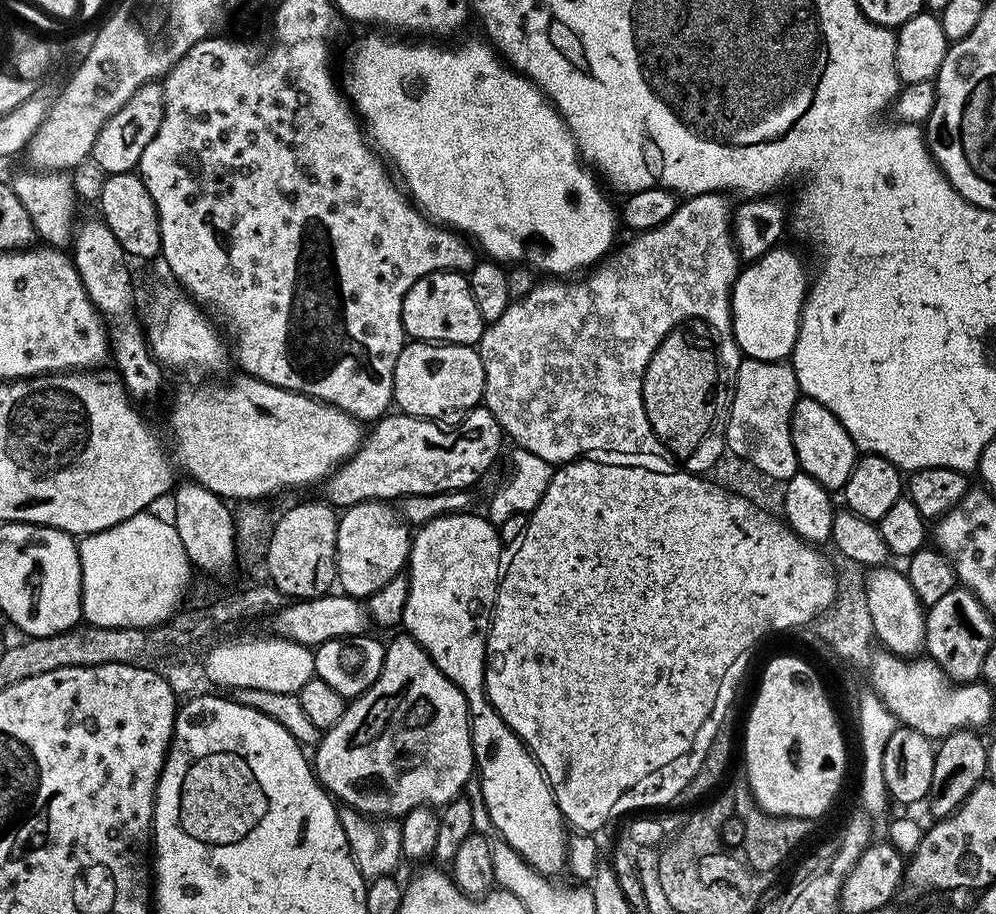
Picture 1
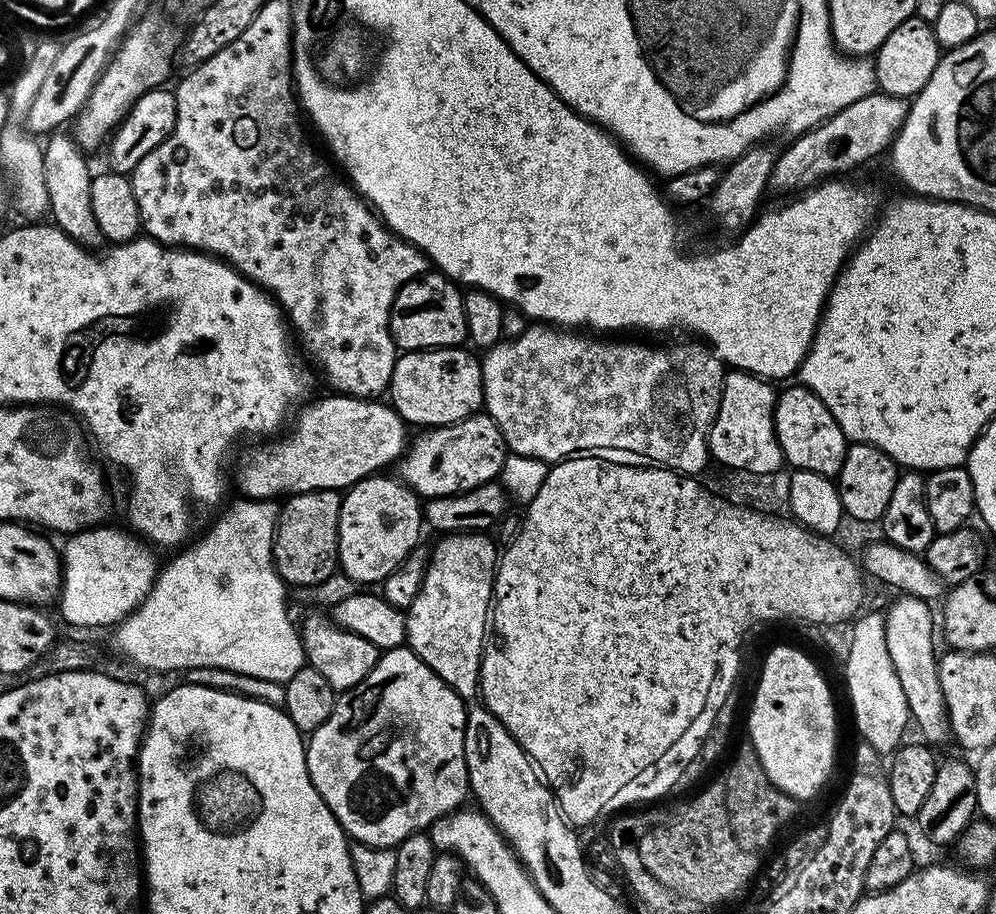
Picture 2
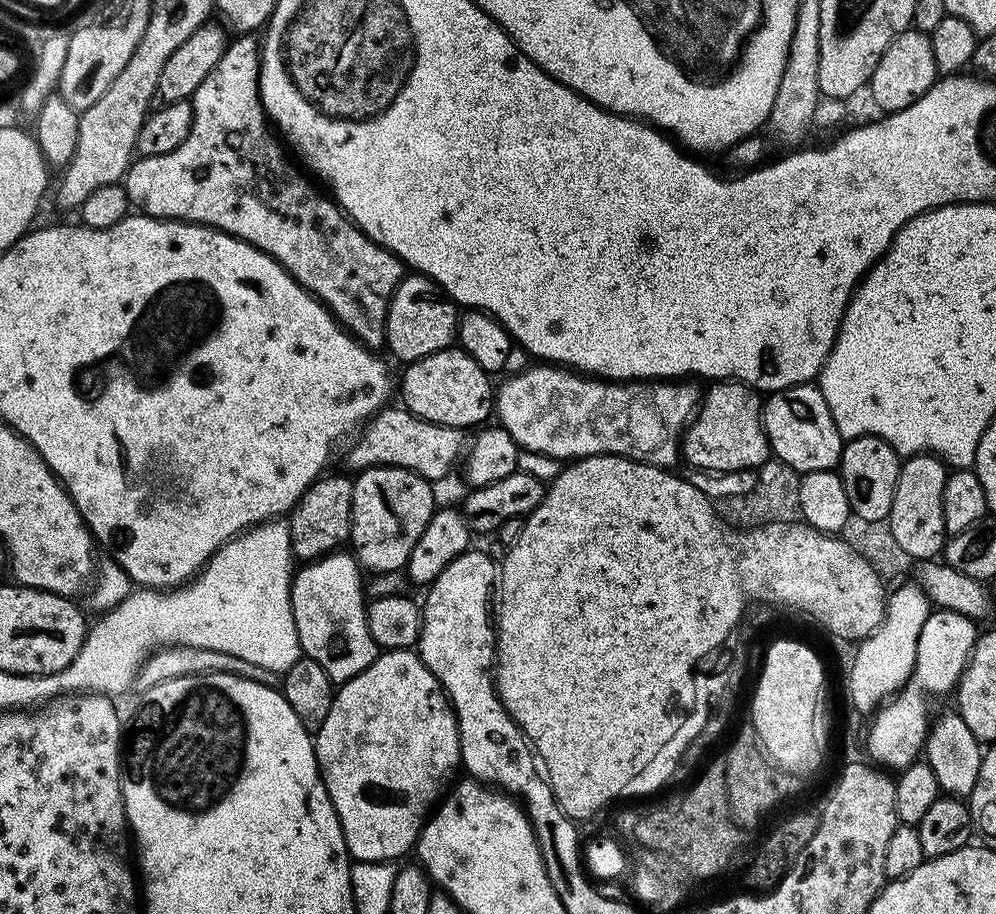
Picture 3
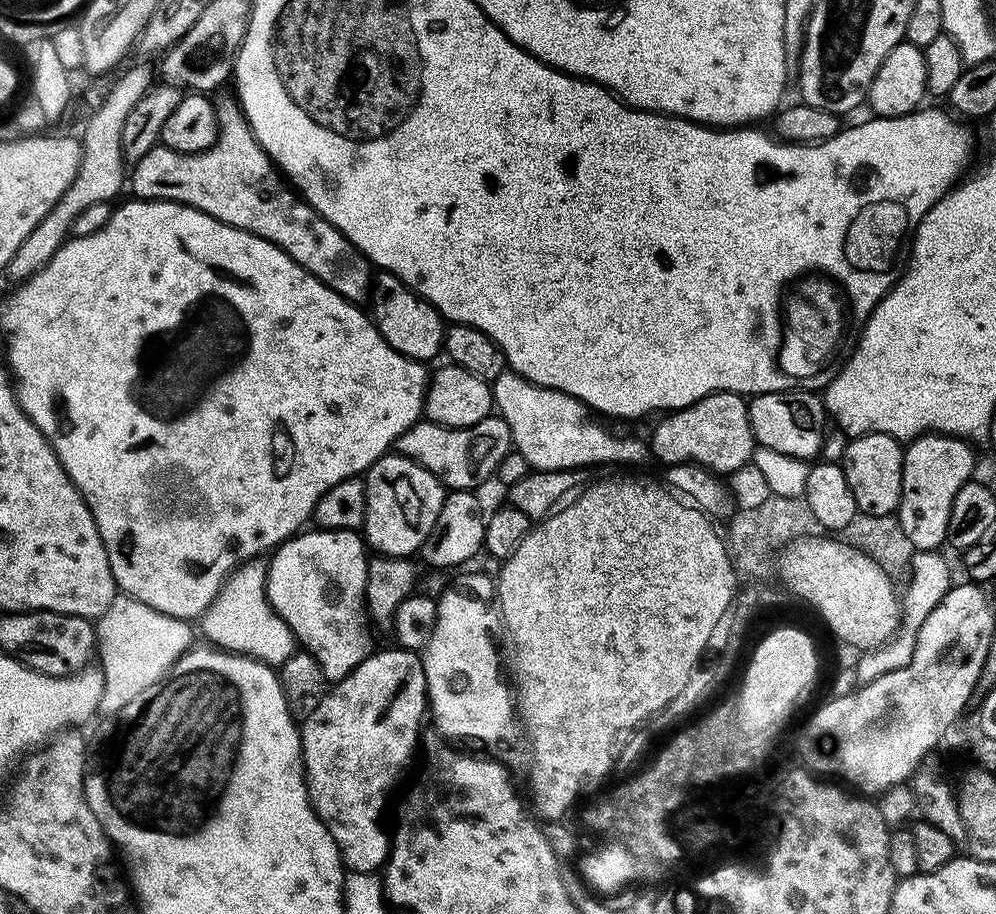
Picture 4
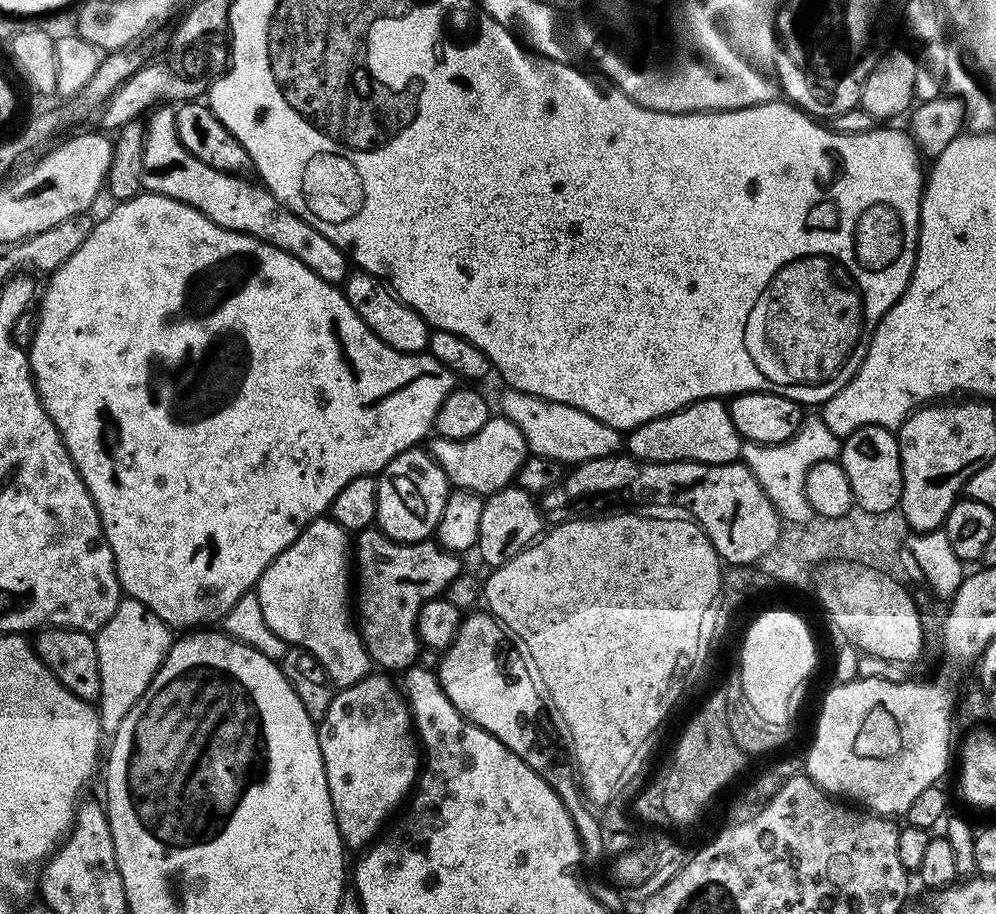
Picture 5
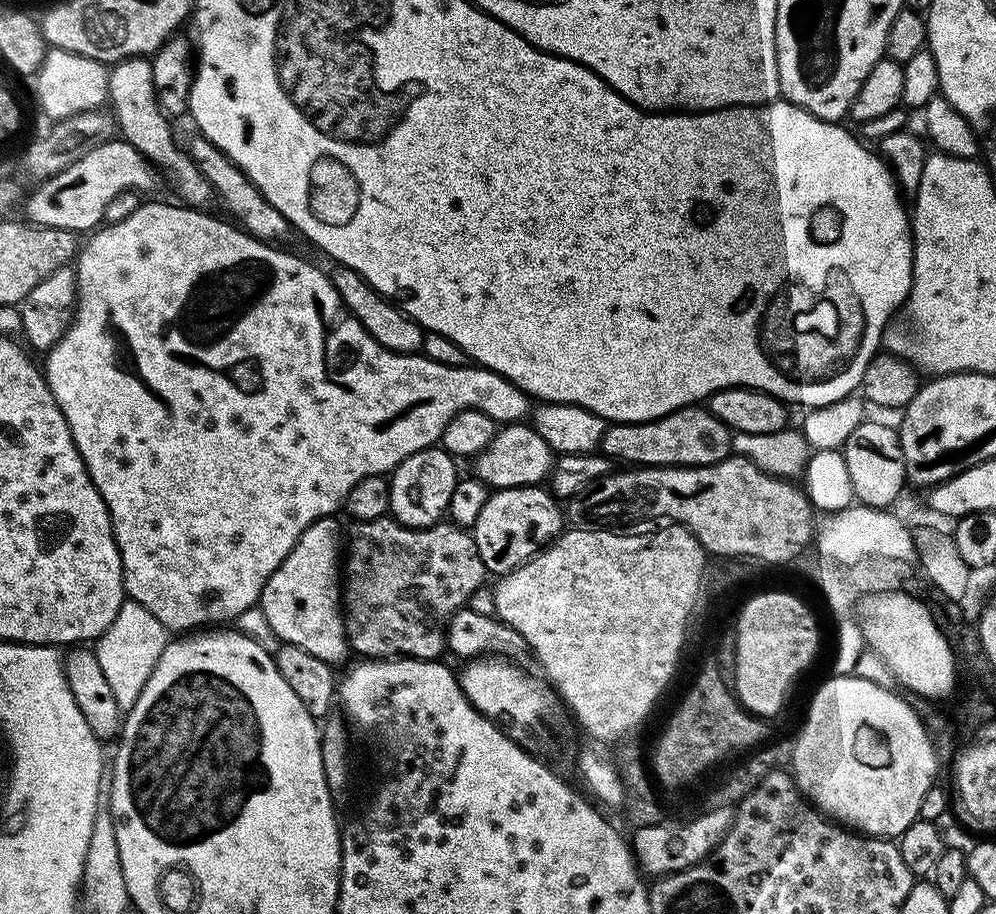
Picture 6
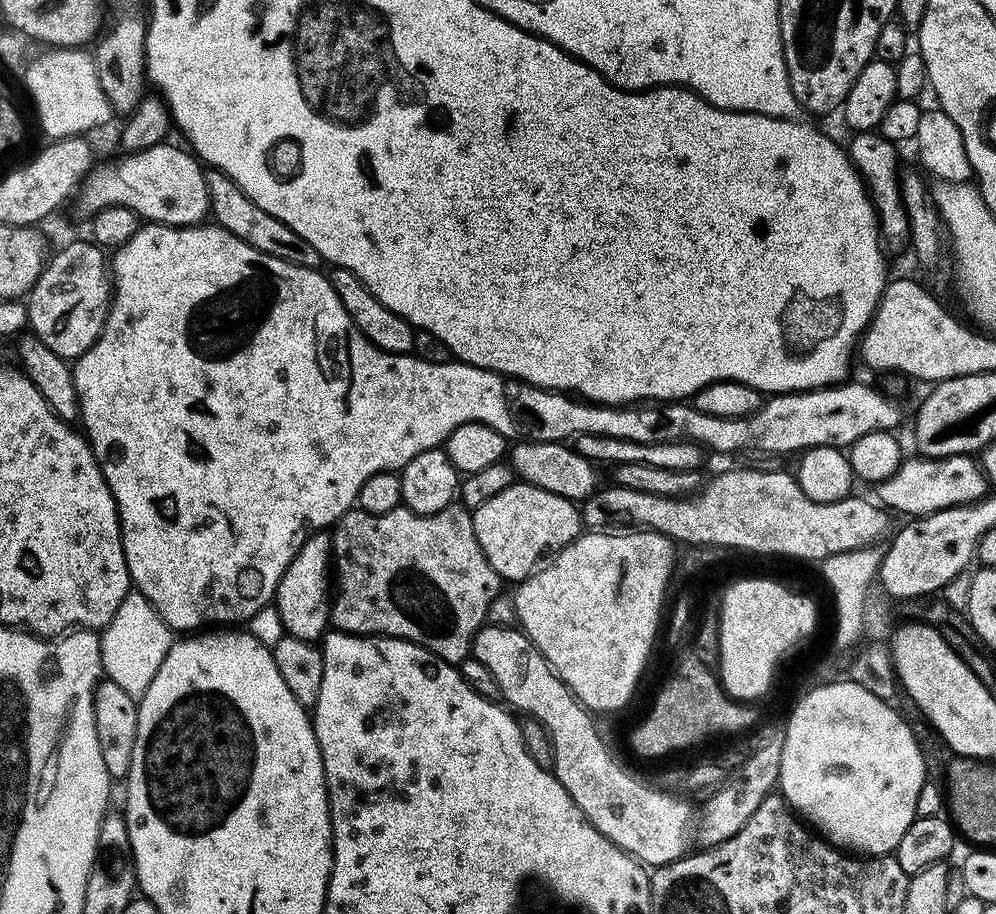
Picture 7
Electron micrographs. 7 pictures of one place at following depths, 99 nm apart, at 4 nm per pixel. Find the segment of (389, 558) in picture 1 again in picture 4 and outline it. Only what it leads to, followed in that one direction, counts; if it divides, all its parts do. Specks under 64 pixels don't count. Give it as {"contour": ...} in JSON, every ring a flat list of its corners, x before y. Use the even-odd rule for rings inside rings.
{"contour":[[399,454,380,456,362,476,365,490,365,514,362,535,367,547,382,556,412,558,419,553,442,502,446,489,438,477,410,457]]}

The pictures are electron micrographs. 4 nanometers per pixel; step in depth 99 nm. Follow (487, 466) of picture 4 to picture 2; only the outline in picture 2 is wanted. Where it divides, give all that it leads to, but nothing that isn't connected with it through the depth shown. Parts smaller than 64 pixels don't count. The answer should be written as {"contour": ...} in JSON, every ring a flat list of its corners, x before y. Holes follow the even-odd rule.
{"contour":[[328,394,313,404,305,403,296,416,296,425,281,440,273,442,269,448,256,448,240,464,236,484,245,497,253,500,275,499,281,496,309,493,310,490,334,489,342,492,358,481,383,471,384,466,399,461,409,443,409,429,405,420,397,414,391,403,376,398,361,398,343,394]]}

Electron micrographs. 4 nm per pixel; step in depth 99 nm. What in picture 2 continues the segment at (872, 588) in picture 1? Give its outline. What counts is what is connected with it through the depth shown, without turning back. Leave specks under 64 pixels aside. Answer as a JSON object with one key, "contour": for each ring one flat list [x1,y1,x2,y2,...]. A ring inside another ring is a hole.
{"contour":[[901,595,893,599,886,608,885,634,890,659,902,684,909,714,914,721,914,728,925,736,929,745,944,744,950,740,948,727,948,707,940,685,940,665,936,656,938,632,932,629,932,612,929,601,920,600,917,596]]}

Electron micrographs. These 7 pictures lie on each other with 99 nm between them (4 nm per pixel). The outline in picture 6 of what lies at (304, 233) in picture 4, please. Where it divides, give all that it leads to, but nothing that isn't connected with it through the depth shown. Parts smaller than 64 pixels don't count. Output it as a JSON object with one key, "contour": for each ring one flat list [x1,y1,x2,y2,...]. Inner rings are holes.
{"contour":[[133,56,131,60,121,60,119,64,111,65,108,75,107,99,110,101,111,111,115,115,118,132,138,149,141,149,145,160,151,162,157,169,168,171,168,180,176,187,181,201,200,210,205,207,208,199,213,199,214,193,210,182,198,170,191,155,172,141,172,128,169,117,162,114,162,109,156,102,156,90,146,78,152,75,152,61,143,56]]}

